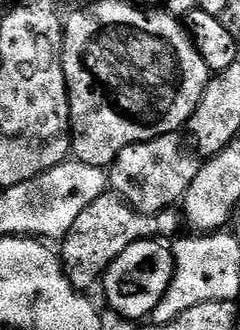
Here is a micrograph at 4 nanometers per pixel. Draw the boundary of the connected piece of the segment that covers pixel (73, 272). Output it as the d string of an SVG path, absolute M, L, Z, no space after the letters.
M105 193L100 195L88 208L82 209L81 215L74 221L73 228L70 229L65 239L61 242L61 267L64 268L67 279L70 280L77 291L81 293L91 292L91 287L96 282L96 286L101 282L102 276L107 272L108 267L127 247L139 243L142 239L152 239L155 236L155 231L160 235L175 236L177 234L176 226L179 225L181 216L179 214L177 214L178 216L172 214L174 213L159 214L155 216L153 222L151 218L134 210L126 200L120 198L117 194Z

